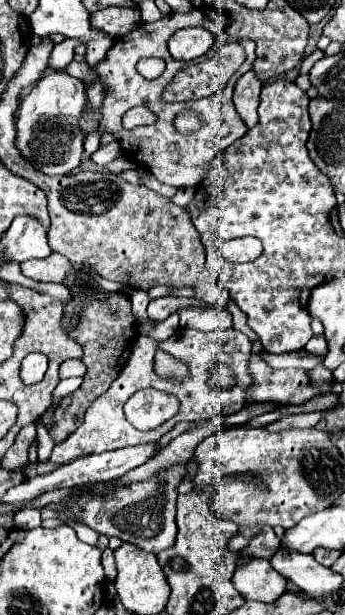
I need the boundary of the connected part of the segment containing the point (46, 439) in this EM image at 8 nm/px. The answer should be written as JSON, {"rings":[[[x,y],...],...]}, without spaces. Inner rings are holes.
{"rings":[[[38,424],[36,428],[38,428],[38,460],[40,462],[46,462],[48,460],[48,454],[54,448],[54,442],[52,442],[48,430],[42,424]]]}

